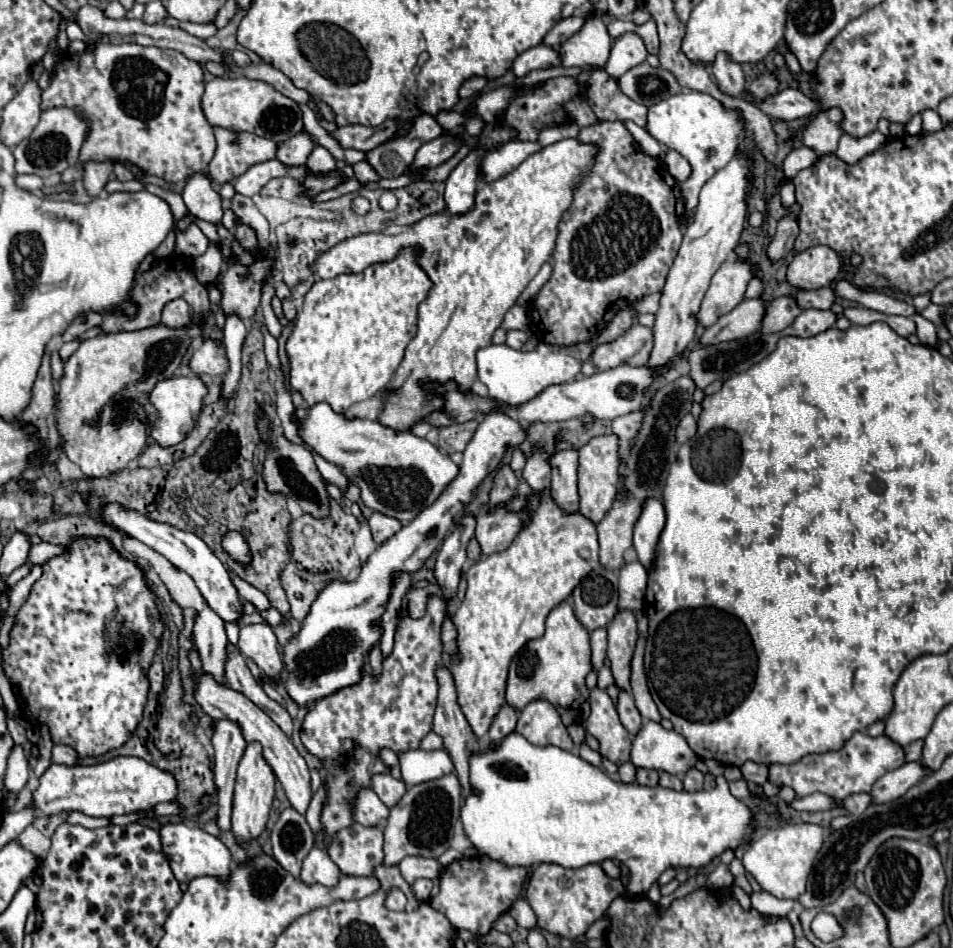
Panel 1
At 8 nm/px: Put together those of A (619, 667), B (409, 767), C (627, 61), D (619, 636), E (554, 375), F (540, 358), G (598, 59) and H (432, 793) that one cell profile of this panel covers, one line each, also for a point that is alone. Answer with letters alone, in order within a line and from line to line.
A D
B
C
E F
G
H

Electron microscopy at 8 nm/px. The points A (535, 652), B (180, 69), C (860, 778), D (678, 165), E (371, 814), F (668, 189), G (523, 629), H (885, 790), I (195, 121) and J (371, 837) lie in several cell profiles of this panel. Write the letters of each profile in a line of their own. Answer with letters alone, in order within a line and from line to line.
A
B I
C
D
E
F
G
H
J

